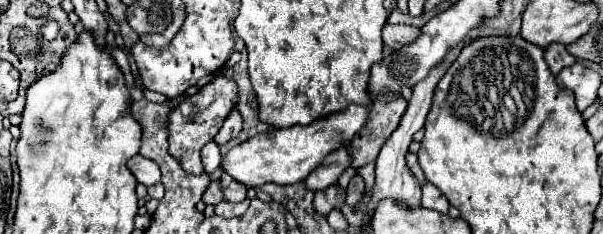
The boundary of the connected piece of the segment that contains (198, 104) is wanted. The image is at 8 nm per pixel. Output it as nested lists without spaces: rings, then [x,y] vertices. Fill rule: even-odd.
[[[216,79],[208,85],[204,85],[196,95],[188,97],[180,107],[176,107],[174,113],[168,117],[168,129],[170,129],[170,153],[182,163],[184,171],[188,173],[204,173],[204,165],[200,159],[200,151],[206,143],[210,143],[216,133],[220,131],[228,111],[236,107],[236,85],[230,79]]]

